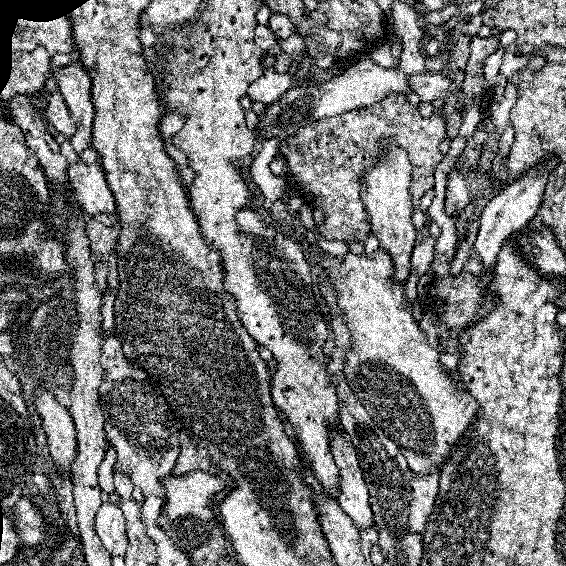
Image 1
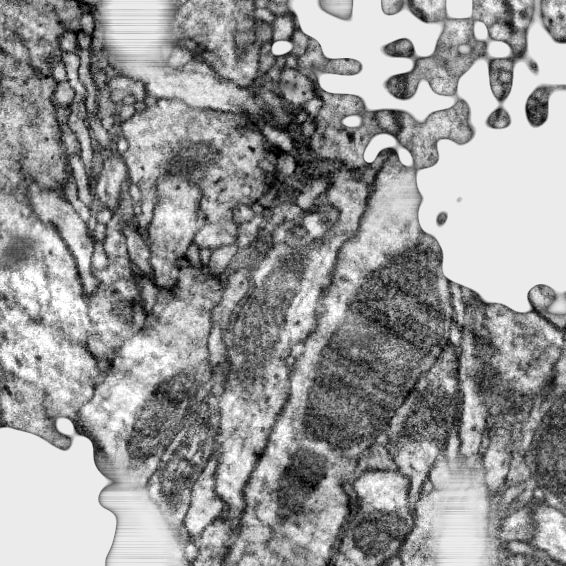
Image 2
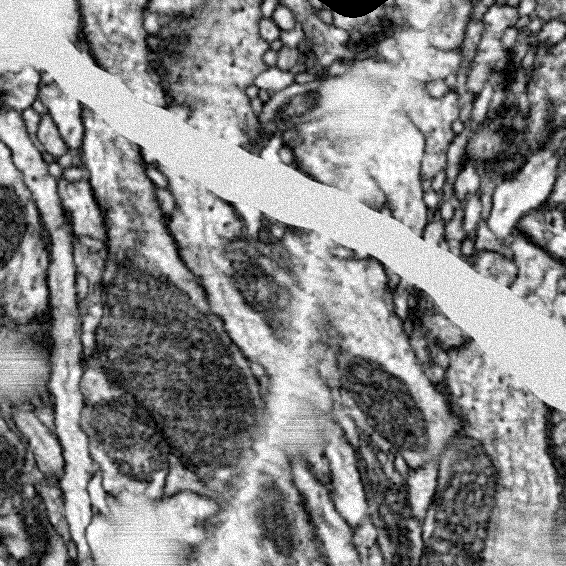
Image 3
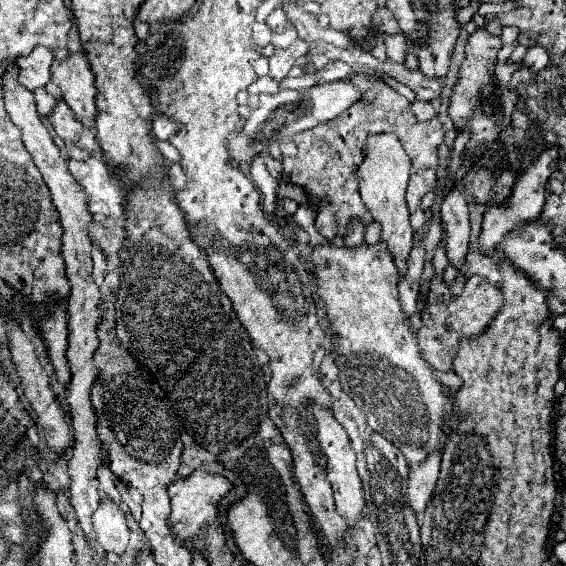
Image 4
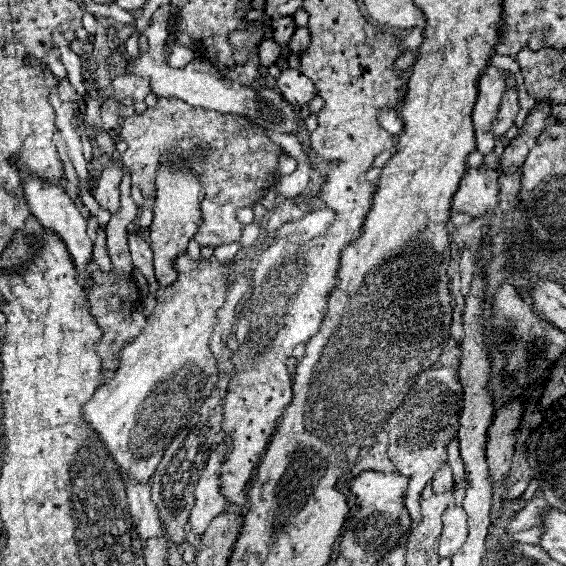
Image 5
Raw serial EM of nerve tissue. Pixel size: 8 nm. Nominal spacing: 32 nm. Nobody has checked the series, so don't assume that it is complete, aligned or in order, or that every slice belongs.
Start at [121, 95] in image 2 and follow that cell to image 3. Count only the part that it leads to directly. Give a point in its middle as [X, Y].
[438, 63]

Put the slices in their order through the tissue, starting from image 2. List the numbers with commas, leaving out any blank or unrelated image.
2, 5, 1, 3, 4

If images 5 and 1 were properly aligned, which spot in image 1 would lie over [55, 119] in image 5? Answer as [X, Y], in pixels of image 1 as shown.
[510, 119]

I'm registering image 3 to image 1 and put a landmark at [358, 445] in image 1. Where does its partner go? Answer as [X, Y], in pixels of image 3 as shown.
[356, 445]

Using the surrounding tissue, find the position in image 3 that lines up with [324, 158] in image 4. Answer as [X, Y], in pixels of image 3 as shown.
[334, 149]

